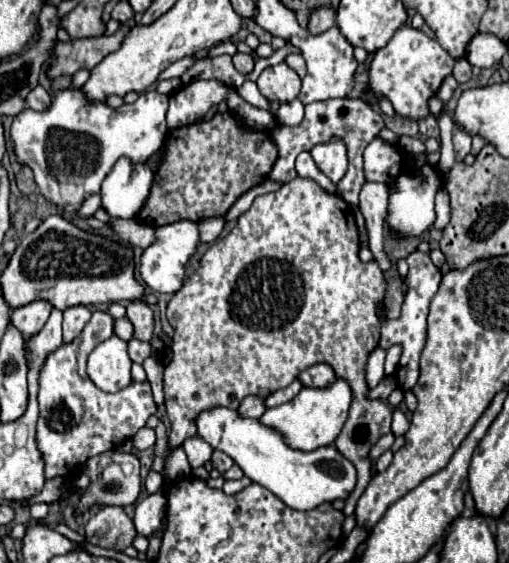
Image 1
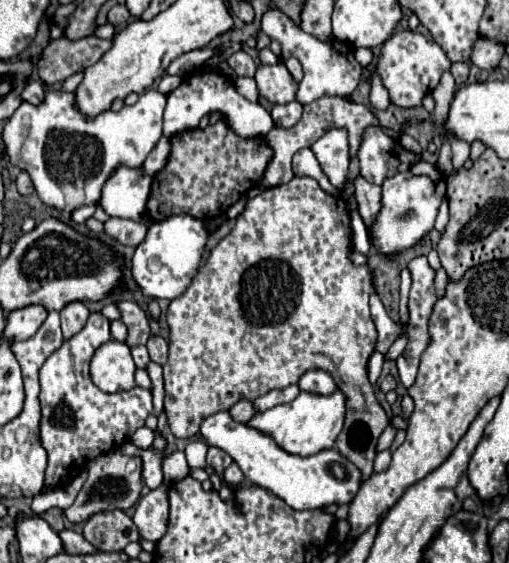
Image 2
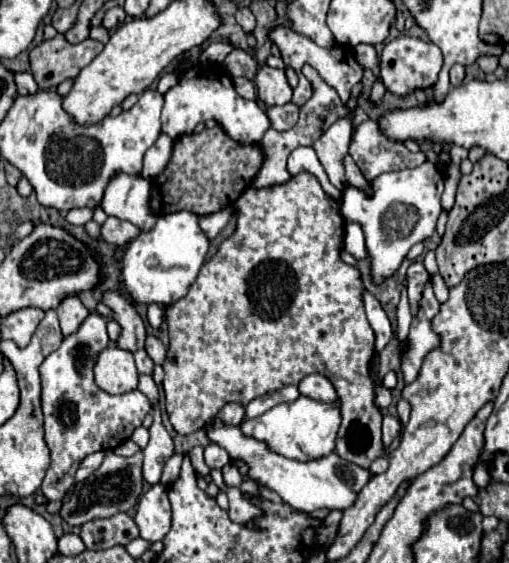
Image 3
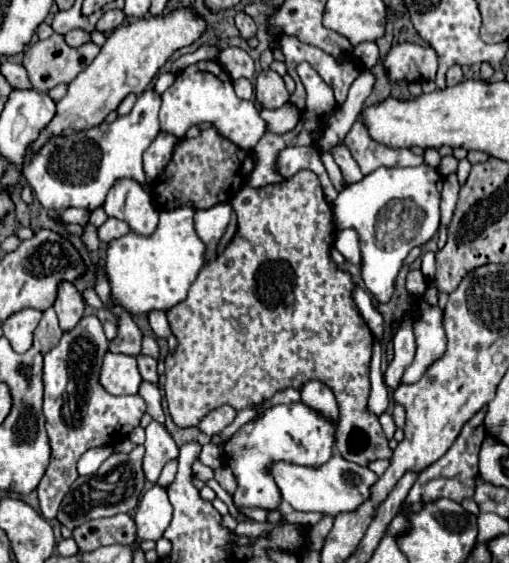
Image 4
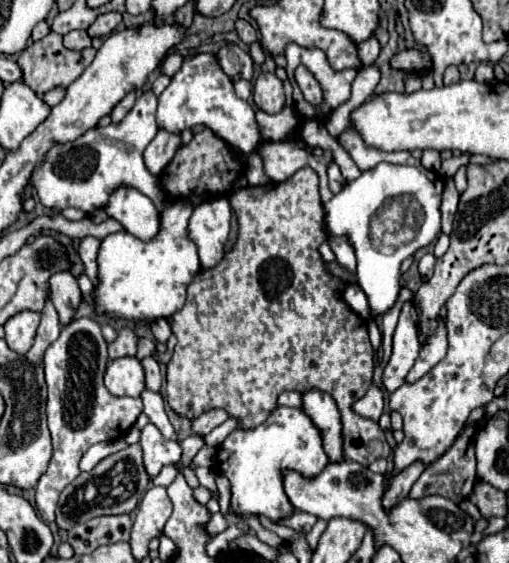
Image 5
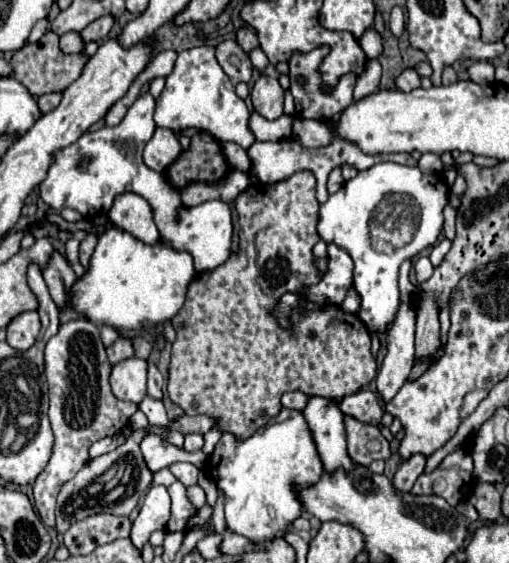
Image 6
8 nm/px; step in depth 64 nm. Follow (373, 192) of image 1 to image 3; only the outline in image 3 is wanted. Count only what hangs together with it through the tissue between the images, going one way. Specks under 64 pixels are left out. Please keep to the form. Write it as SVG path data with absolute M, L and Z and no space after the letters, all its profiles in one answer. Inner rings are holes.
M346 156L344 158L344 164L346 164L346 180L348 180L348 184L350 186L354 186L354 188L358 188L358 190L362 190L362 192L372 192L370 190L370 184L368 184L368 180L360 174L360 170L356 168L356 164L354 164L354 160L350 158L350 156Z

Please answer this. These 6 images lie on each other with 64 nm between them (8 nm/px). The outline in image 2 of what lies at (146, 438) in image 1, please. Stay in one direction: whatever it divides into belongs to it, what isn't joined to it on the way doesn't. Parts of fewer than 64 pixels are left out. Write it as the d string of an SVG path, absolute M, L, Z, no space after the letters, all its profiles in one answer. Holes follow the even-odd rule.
M146 426L138 428L138 430L134 432L134 436L132 436L132 444L138 446L138 448L142 448L142 450L150 448L152 442L154 442L154 432L152 432L150 428L146 428Z

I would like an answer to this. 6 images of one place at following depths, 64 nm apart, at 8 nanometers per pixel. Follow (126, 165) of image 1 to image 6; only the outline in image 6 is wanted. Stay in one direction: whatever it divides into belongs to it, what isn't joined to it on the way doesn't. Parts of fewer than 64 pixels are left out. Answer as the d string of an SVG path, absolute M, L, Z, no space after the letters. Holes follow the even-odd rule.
M122 192L114 198L112 208L108 210L108 218L114 226L130 232L138 240L146 244L156 244L160 240L160 232L154 222L154 214L150 204L134 192Z

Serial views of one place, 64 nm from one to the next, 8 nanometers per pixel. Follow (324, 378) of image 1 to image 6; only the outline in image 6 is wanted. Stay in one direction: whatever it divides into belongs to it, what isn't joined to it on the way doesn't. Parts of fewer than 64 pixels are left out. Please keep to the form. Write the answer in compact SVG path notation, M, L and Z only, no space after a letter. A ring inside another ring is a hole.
M310 396L304 408L304 418L316 440L320 458L324 460L324 470L334 472L336 468L352 468L352 460L346 452L346 434L344 434L344 414L334 404L320 396Z

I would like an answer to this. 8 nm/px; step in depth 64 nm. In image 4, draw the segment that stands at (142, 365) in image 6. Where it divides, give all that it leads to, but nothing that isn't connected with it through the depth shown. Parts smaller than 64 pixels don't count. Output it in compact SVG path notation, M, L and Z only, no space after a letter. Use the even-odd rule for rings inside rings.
M106 352L100 368L100 384L110 394L136 394L142 376L136 368L136 358L128 354Z

